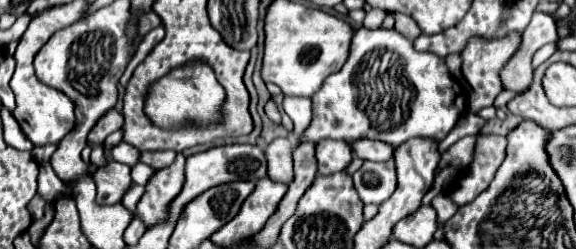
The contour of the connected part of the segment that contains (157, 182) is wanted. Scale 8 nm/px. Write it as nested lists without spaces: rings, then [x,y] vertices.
[[[176,155],[176,161],[170,167],[156,171],[146,185],[146,193],[138,203],[138,215],[146,227],[158,225],[158,221],[166,219],[166,205],[170,205],[170,201],[174,201],[174,197],[182,191],[184,163],[186,157]]]

